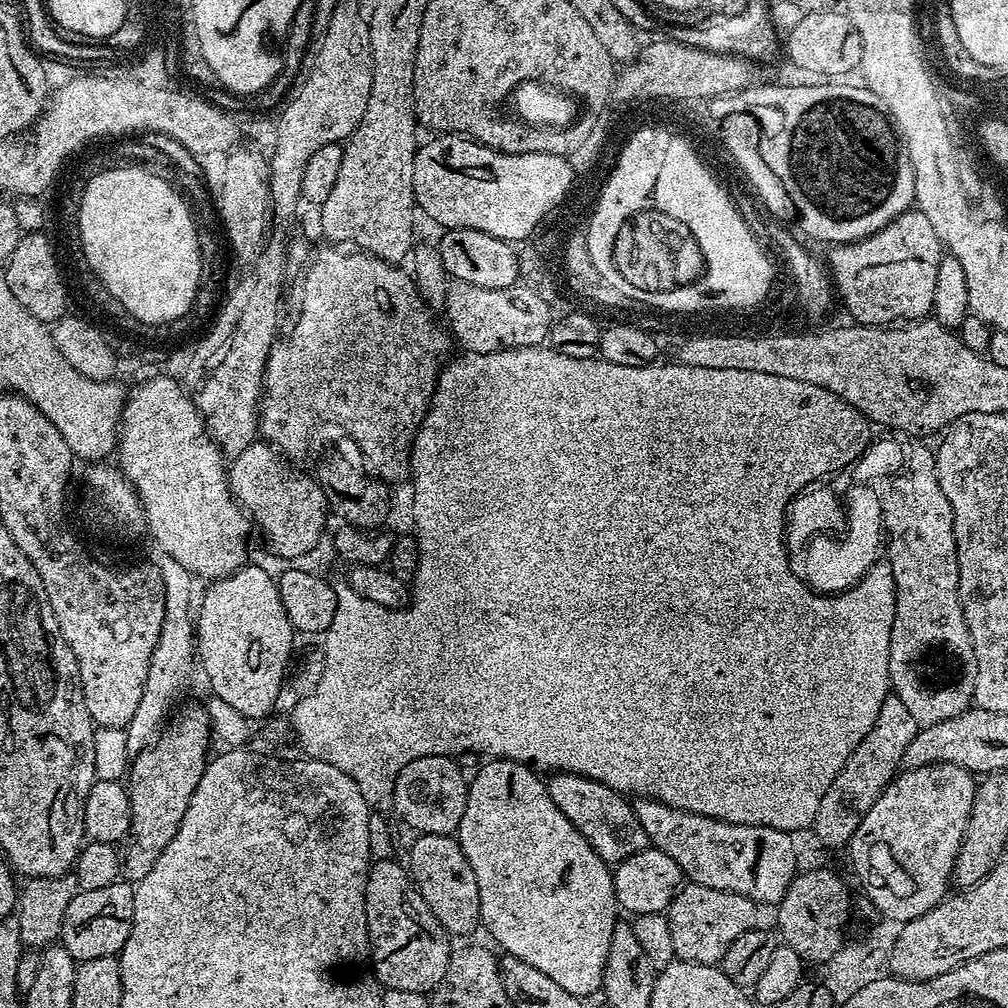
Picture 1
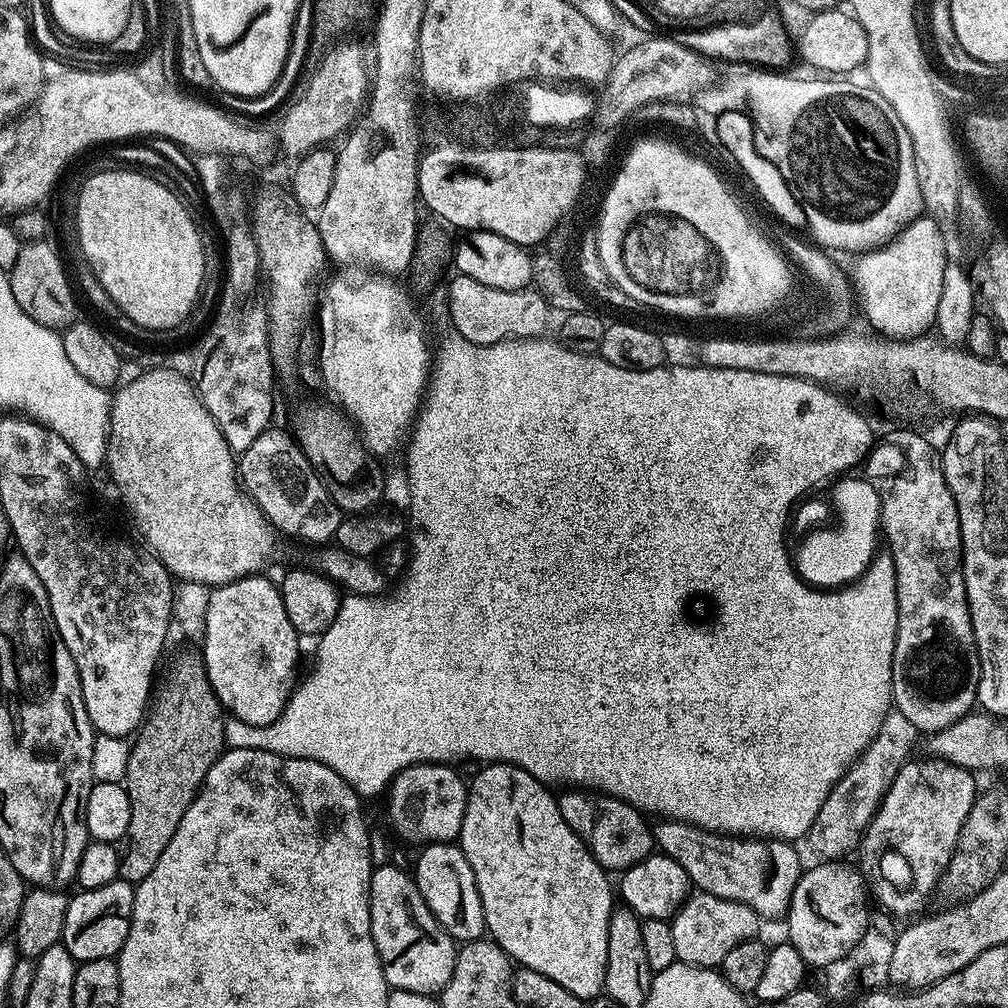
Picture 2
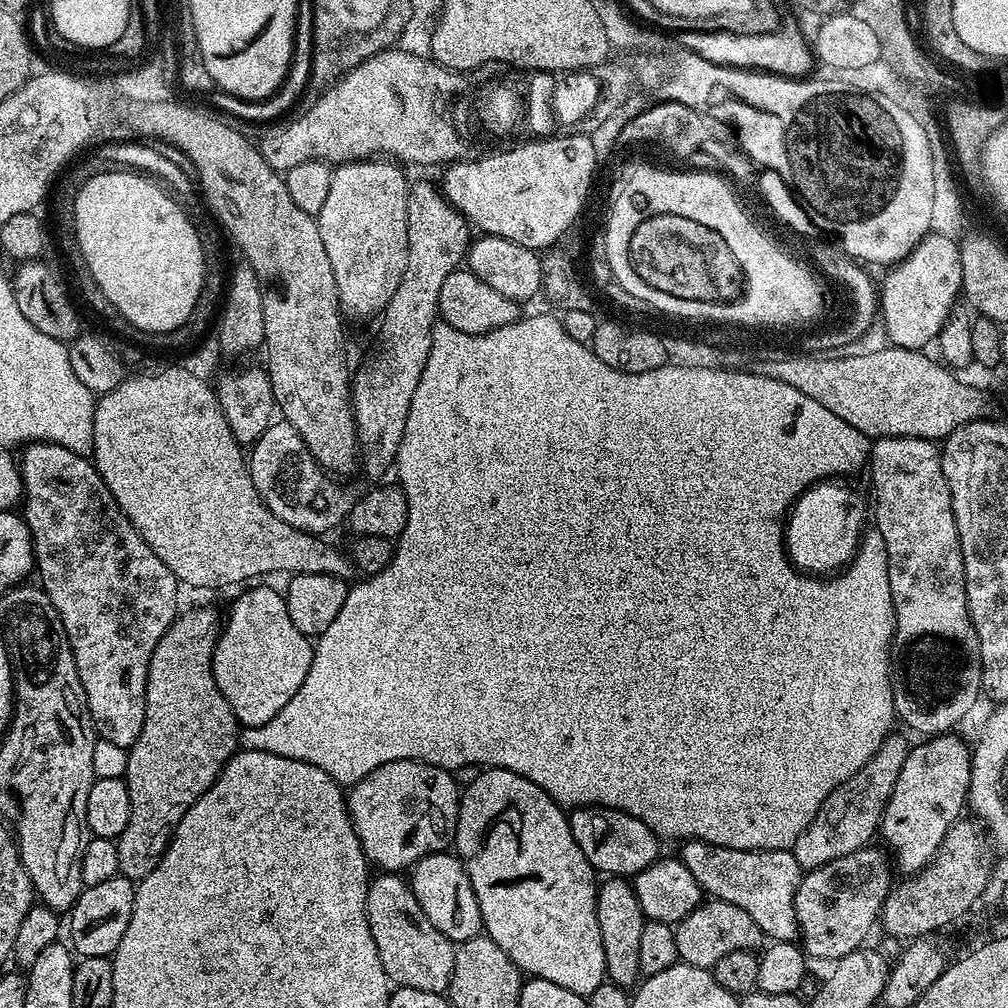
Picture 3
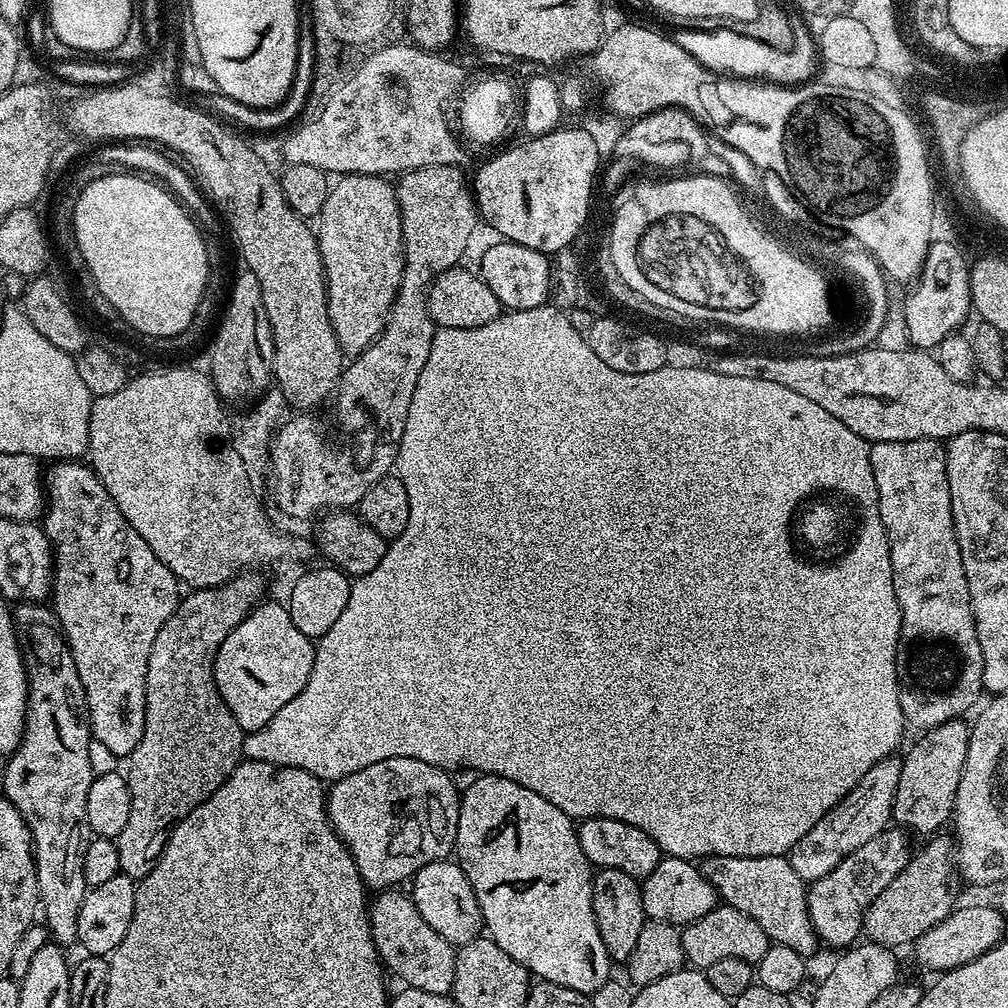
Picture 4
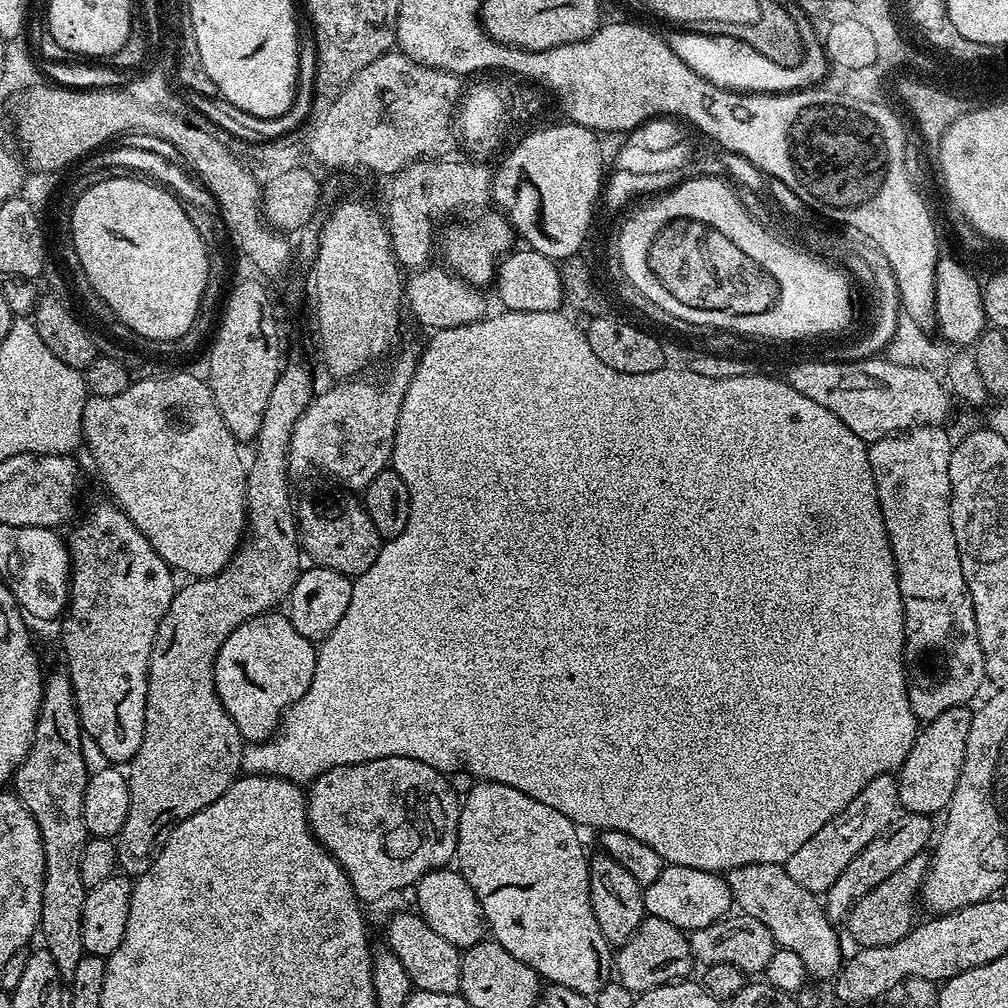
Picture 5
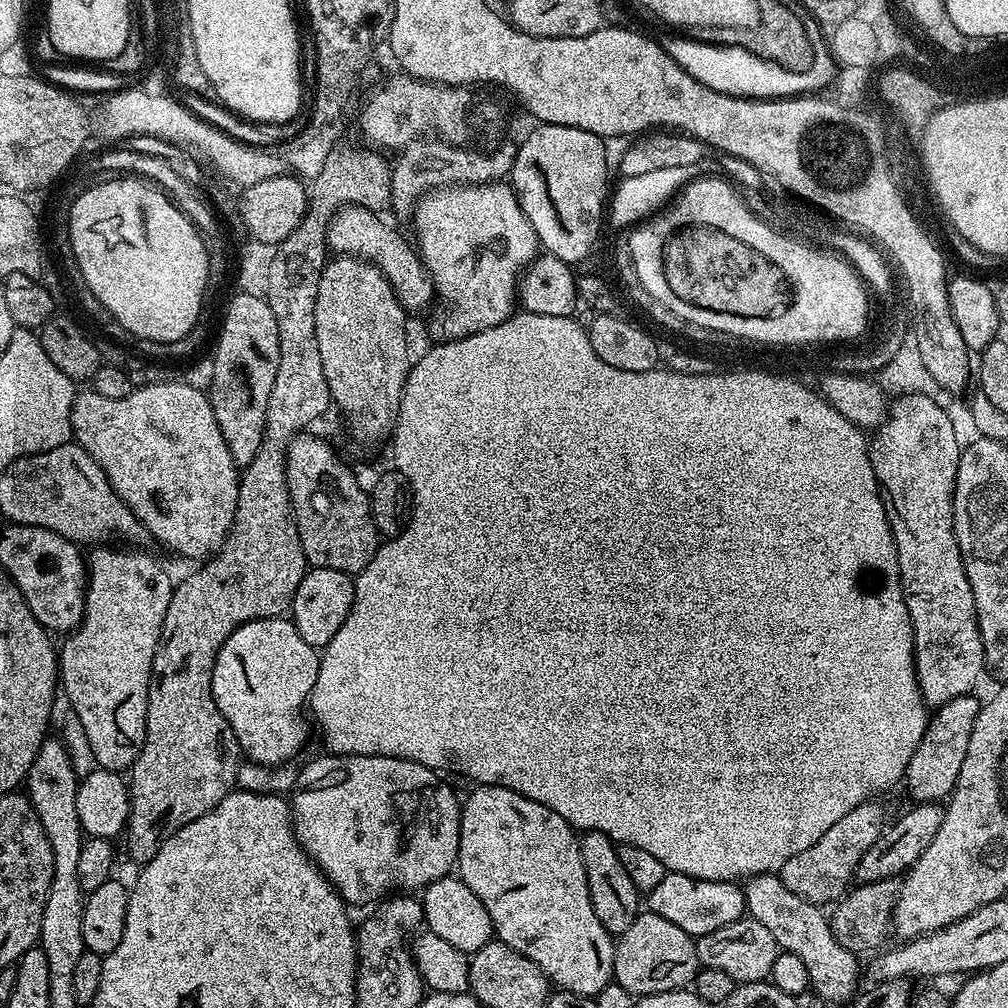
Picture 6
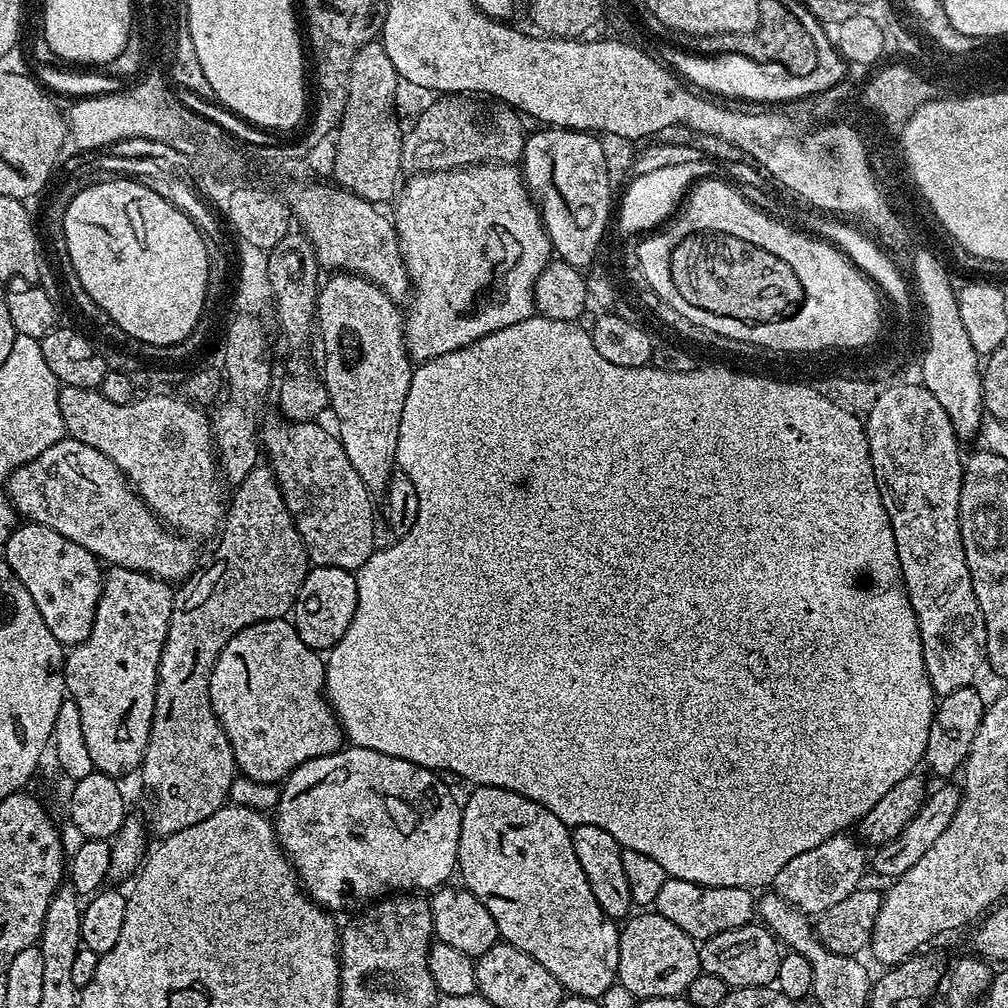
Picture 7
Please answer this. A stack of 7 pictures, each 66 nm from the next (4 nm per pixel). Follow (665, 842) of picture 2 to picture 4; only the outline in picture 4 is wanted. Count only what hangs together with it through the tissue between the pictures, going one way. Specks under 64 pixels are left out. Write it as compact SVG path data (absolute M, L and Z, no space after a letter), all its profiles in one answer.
M705 856L699 869L714 886L717 897L734 910L742 910L742 914L754 918L766 930L769 941L790 946L790 950L798 950L805 958L815 954L818 937L808 909L808 888L805 880L794 874L787 856Z

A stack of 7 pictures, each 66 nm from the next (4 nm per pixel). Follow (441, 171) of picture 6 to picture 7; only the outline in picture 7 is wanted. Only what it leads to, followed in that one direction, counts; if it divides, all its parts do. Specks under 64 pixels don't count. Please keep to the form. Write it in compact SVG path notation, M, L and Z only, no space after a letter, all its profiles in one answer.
M444 94L433 99L429 108L420 112L420 117L412 124L412 129L403 133L403 144L401 146L401 162L408 170L419 170L421 172L438 172L442 168L458 168L471 166L477 162L499 162L502 164L516 164L524 155L524 132L525 121L521 113L515 108L507 106L496 106L489 112L483 112L476 108L475 99L464 94Z

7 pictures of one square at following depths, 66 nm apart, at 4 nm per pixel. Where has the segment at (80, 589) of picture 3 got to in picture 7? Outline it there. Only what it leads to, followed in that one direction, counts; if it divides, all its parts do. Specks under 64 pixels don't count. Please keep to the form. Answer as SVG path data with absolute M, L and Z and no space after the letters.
M109 567L104 572L104 589L100 594L100 600L96 604L96 617L94 626L90 630L87 638L81 644L75 645L67 653L64 662L64 683L66 685L67 695L78 706L78 715L82 717L82 738L86 738L86 750L90 754L90 762L93 769L113 778L128 776L139 769L140 764L144 761L144 751L148 745L148 739L152 733L152 715L154 714L154 702L156 701L156 682L160 679L160 655L162 646L166 642L166 634L170 626L170 614L172 613L172 598L174 588L169 581L160 580L157 576L151 576L138 570L129 568Z

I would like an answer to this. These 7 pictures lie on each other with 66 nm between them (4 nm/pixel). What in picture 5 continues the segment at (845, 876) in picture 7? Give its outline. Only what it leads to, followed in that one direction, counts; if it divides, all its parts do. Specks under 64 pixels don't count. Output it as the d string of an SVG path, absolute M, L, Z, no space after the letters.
M887 772L867 784L862 794L858 794L858 798L854 798L854 802L846 806L846 810L842 810L834 819L826 822L826 826L822 826L822 830L818 830L818 834L814 834L814 838L804 843L795 854L790 854L786 865L790 878L794 878L798 886L806 886L806 890L817 894L827 893L828 888L834 886L834 882L838 882L838 874L842 874L842 870L846 870L846 866L854 862L857 854L871 840L878 838L878 834L882 834L882 830L889 828L896 819L897 783L897 777Z

